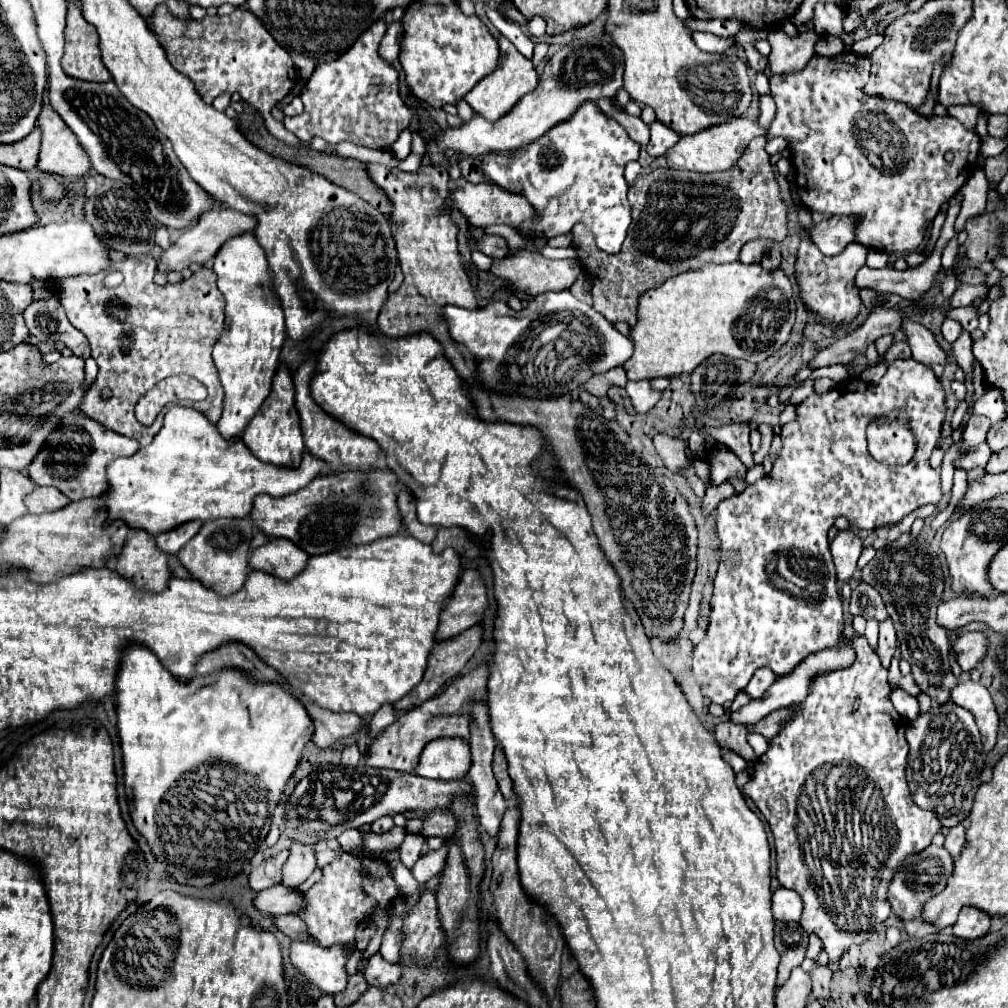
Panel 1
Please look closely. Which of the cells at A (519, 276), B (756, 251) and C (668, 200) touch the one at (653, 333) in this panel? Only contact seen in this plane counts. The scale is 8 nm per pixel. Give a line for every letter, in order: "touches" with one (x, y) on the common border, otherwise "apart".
A: apart
B: touches (748, 263)
C: touches (671, 277)

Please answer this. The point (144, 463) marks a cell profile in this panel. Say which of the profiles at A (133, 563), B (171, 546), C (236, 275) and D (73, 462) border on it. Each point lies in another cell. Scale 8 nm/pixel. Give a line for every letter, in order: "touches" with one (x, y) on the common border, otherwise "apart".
A: touches (145, 530)
B: touches (179, 525)
C: touches (223, 435)
D: touches (112, 461)

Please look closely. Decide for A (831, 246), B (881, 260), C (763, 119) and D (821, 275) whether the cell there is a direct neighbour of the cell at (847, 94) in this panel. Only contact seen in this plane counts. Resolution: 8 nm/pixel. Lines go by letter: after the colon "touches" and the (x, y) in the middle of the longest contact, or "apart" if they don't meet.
A: touches (850, 215)
B: touches (880, 249)
C: touches (775, 107)
D: touches (863, 244)

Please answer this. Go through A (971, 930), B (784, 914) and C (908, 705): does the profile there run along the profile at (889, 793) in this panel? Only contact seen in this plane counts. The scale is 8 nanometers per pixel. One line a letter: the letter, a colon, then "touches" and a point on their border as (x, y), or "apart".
A: apart
B: touches (799, 897)
C: touches (895, 708)

